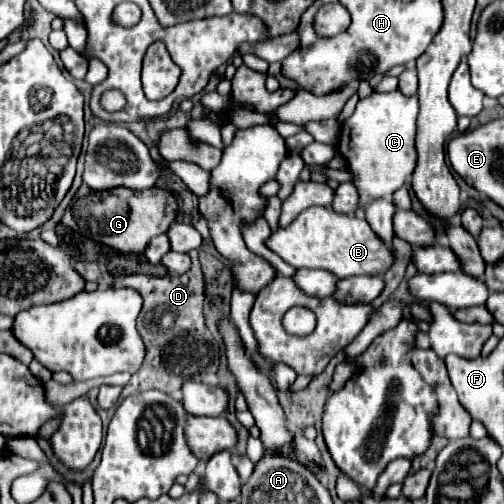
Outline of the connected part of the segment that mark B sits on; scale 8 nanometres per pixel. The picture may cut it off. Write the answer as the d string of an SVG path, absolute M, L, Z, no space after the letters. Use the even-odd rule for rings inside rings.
M311 206L303 210L287 228L271 232L265 246L293 268L319 268L335 274L337 278L357 274L379 276L393 264L393 250L375 236L363 216L343 216L323 206Z

